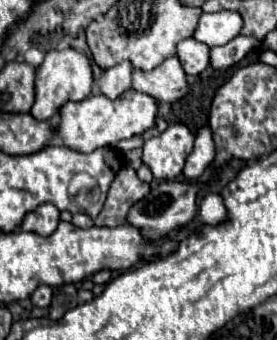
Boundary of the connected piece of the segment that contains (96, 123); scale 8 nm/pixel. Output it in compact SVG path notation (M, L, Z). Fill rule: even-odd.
M129 89L113 101L99 93L99 95L89 95L83 101L67 101L63 107L59 107L57 111L59 123L55 127L55 135L61 137L65 147L79 153L91 153L99 147L115 145L121 139L129 139L137 133L143 133L145 129L155 125L155 115L157 115L157 103L153 97L145 93Z

